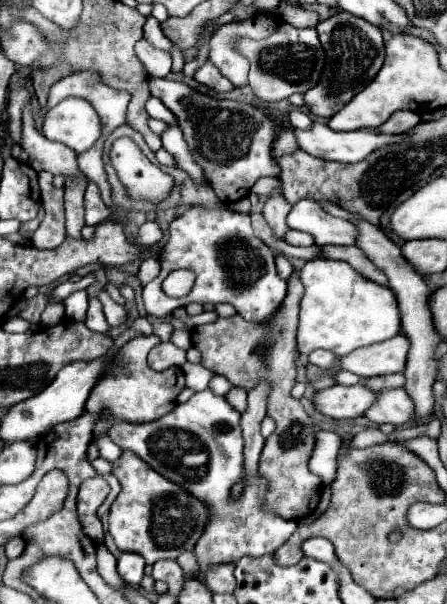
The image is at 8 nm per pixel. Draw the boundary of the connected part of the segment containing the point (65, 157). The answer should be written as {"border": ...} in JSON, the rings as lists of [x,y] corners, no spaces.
{"border":[[[32,99],[22,111],[22,149],[28,153],[28,163],[36,169],[36,171],[50,171],[52,175],[74,175],[78,173],[78,161],[76,161],[76,153],[68,147],[64,147],[62,143],[54,143],[48,141],[40,131],[36,128],[34,117],[31,110]]]}

